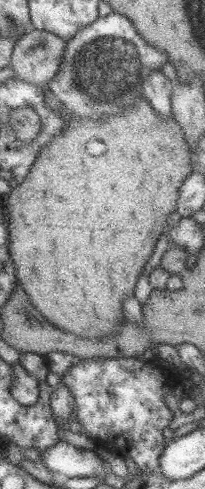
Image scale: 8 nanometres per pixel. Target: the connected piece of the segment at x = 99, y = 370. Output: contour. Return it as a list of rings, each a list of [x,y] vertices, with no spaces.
[[[133,357],[90,358],[77,360],[67,367],[60,379],[75,402],[71,419],[80,423],[83,435],[95,441],[95,449],[114,450],[123,457],[130,457],[143,473],[158,469],[158,459],[165,446],[161,429],[168,427],[173,417],[163,395],[172,395],[173,388],[182,379],[174,367],[152,359],[142,362]]]

